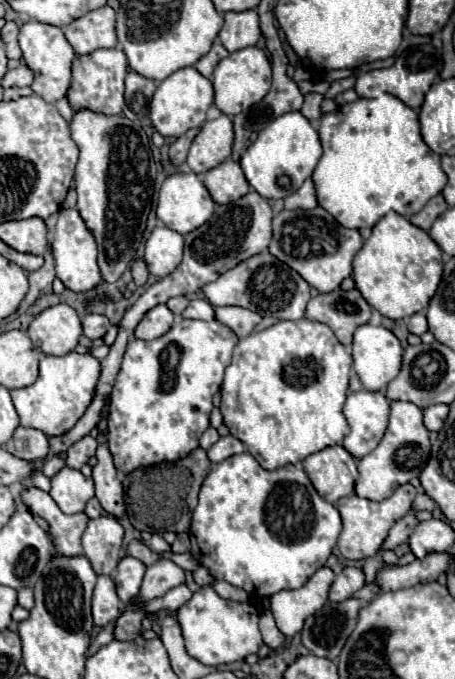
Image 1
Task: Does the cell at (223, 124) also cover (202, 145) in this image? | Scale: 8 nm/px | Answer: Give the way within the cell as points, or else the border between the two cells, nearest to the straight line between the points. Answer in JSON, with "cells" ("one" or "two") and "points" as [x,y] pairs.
{"cells":"one","points":[[213,137]]}

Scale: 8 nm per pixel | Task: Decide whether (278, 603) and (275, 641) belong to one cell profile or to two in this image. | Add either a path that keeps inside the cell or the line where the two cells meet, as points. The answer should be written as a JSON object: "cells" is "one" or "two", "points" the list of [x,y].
{"cells":"two","points":[[269,609],[271,611],[271,614],[273,614],[274,616],[275,622],[277,623],[279,630],[287,638]]}

